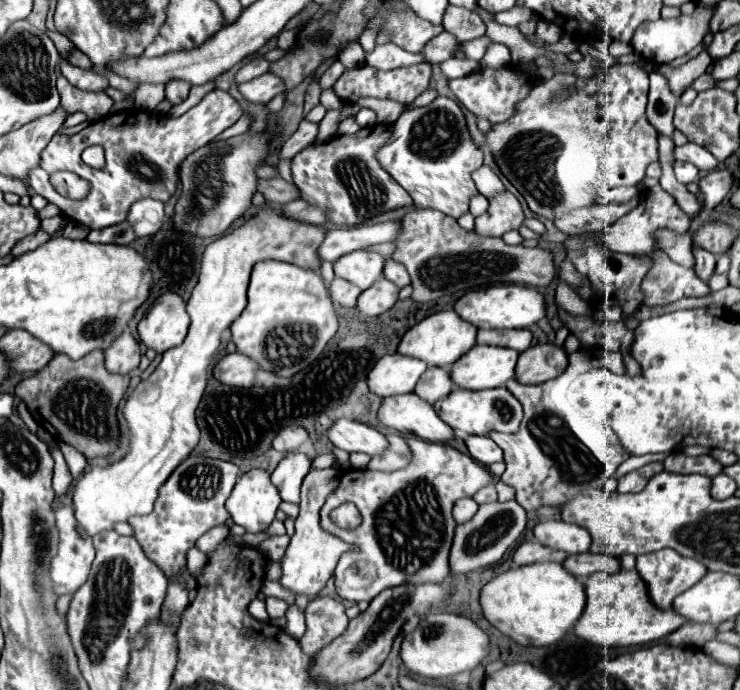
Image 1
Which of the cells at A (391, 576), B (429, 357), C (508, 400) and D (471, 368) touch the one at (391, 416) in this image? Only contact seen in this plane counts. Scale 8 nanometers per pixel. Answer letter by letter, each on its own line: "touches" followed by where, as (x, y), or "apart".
A: touches (438, 442)
B: apart
C: touches (443, 420)
D: apart

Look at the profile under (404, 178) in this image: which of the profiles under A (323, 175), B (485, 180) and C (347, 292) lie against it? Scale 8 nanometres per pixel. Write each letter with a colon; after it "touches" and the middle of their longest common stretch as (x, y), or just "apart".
A: touches (389, 173)
B: touches (473, 178)
C: apart

